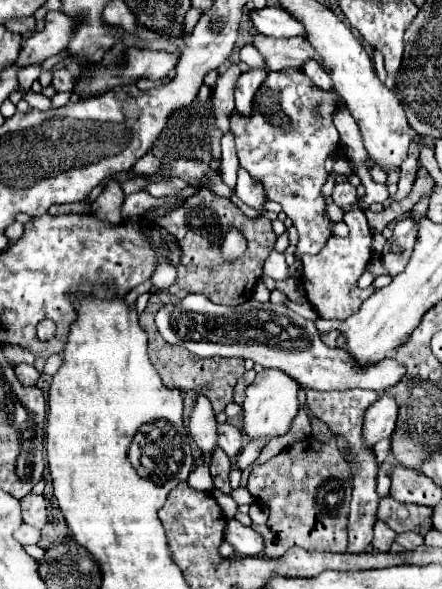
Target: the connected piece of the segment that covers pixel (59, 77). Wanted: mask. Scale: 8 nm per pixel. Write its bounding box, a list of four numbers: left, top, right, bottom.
[52,67,74,91]

